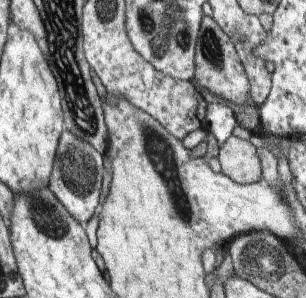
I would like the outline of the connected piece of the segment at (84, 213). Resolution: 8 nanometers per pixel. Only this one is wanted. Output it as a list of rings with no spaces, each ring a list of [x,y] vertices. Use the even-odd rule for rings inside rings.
[[[68,130],[63,132],[59,140],[56,163],[48,187],[64,208],[67,208],[67,211],[83,226],[96,216],[97,208],[100,206],[100,188],[102,176],[105,176],[102,170],[102,155],[94,146],[76,138]]]

